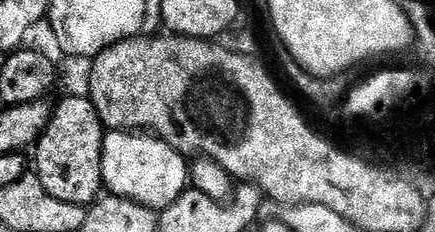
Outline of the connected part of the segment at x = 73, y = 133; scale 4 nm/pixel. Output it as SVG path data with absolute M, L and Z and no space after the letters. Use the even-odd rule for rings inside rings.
M67 95L53 111L49 128L36 144L34 158L39 184L57 200L90 205L101 193L104 171L104 126L97 103L84 96Z

